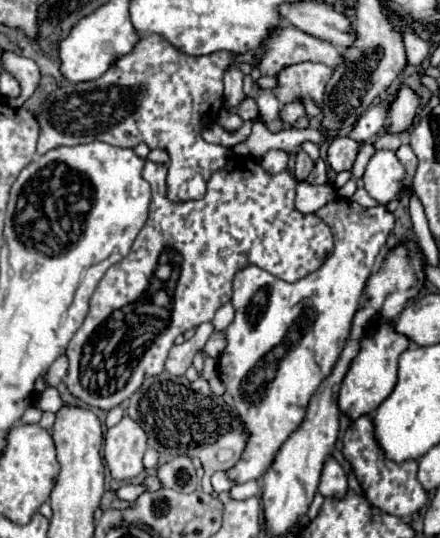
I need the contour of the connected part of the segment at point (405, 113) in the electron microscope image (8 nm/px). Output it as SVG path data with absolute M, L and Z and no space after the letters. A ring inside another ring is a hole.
M398 87L396 99L392 103L392 111L390 111L390 133L402 133L410 127L416 111L418 111L418 97L412 89L408 87Z

